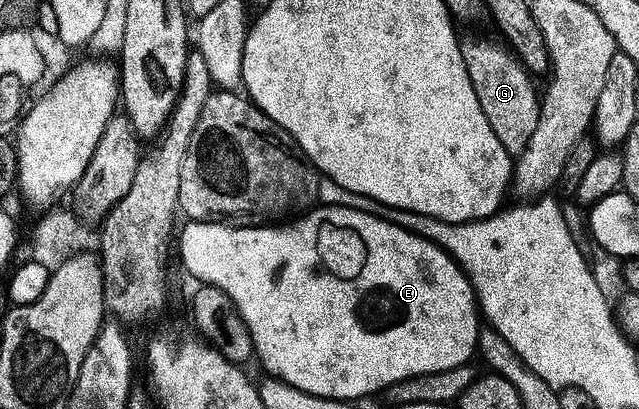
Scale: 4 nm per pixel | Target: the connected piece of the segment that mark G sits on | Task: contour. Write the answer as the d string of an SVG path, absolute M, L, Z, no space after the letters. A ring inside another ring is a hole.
M481 38L464 39L461 53L487 122L491 123L495 136L510 156L519 158L529 148L541 117L541 96L533 86L532 75L516 55L499 42Z

